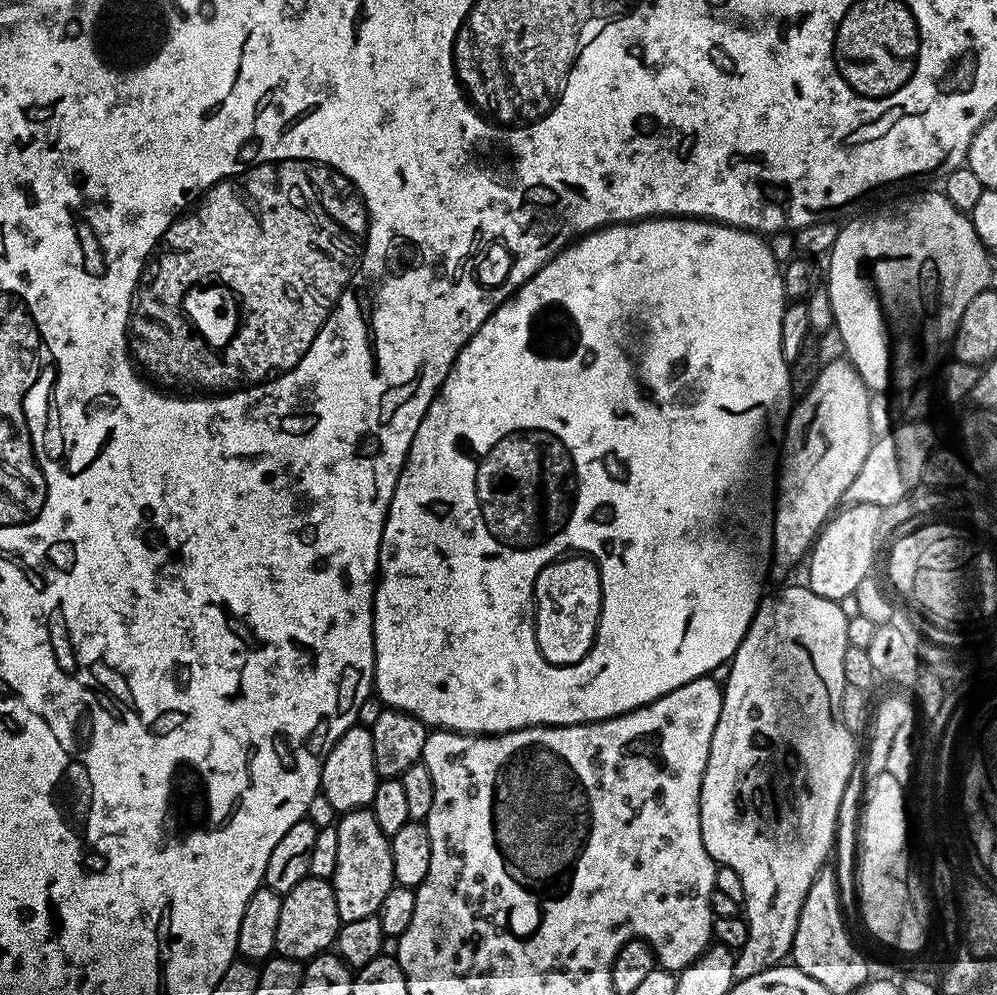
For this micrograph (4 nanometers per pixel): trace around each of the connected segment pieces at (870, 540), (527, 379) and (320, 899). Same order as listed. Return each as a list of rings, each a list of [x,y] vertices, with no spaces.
[[[849,504],[841,507],[821,528],[806,560],[806,584],[814,594],[840,600],[855,593],[858,584],[870,576],[872,563],[876,560],[876,539],[882,536],[880,509],[869,504]]]
[[[654,216],[654,217],[652,217],[652,219],[651,219],[651,220],[634,220],[634,221],[632,221],[632,223],[630,223],[630,224],[610,224],[610,225],[608,225],[608,227],[606,227],[606,228],[598,228],[598,229],[596,229],[596,231],[595,231],[595,232],[589,232],[589,233],[588,233],[588,235],[587,235],[587,236],[581,236],[581,237],[580,237],[580,239],[579,239],[579,240],[577,240],[577,241],[575,241],[575,242],[573,242],[573,243],[571,243],[571,244],[569,244],[569,245],[568,245],[568,247],[567,247],[567,248],[563,248],[563,249],[562,249],[562,250],[561,250],[561,252],[560,252],[560,253],[558,253],[558,255],[556,255],[556,257],[554,257],[554,259],[553,259],[553,260],[548,260],[548,261],[547,261],[547,262],[546,262],[546,263],[545,263],[545,264],[544,264],[544,265],[542,265],[542,266],[541,266],[541,267],[540,267],[540,268],[539,268],[539,269],[538,269],[538,270],[537,270],[537,271],[536,271],[536,272],[535,272],[535,274],[533,274],[533,275],[532,275],[532,277],[530,277],[530,278],[529,278],[529,279],[528,279],[528,280],[527,280],[527,282],[526,282],[526,283],[525,283],[525,284],[524,284],[524,285],[523,285],[523,286],[521,286],[521,288],[520,288],[520,289],[518,289],[518,290],[517,290],[517,292],[516,292],[516,293],[515,293],[515,294],[514,294],[514,295],[513,295],[513,296],[511,296],[511,298],[509,298],[509,300],[508,300],[508,301],[507,301],[507,302],[506,302],[506,303],[505,303],[505,304],[503,304],[503,305],[502,305],[502,306],[498,306],[498,310],[494,310],[494,314],[490,314],[490,318],[486,318],[486,322],[482,322],[482,326],[481,326],[481,327],[480,327],[480,328],[479,328],[479,329],[478,329],[478,330],[477,330],[477,331],[476,331],[476,332],[475,332],[475,333],[474,333],[474,334],[473,334],[473,335],[472,335],[472,336],[471,336],[471,337],[470,337],[470,338],[469,338],[469,339],[468,339],[468,341],[467,341],[467,342],[466,342],[466,346],[462,346],[462,350],[461,350],[461,351],[460,351],[460,353],[459,353],[459,354],[458,354],[458,358],[457,358],[457,359],[456,359],[456,361],[454,361],[454,362],[453,362],[453,364],[452,364],[452,369],[451,369],[451,370],[450,370],[450,374],[449,374],[449,375],[448,375],[448,377],[447,377],[447,378],[446,378],[446,379],[445,379],[445,380],[444,380],[444,385],[442,385],[442,386],[441,386],[441,387],[440,387],[440,389],[439,389],[439,390],[438,390],[438,391],[437,391],[437,392],[436,392],[436,397],[434,397],[434,398],[433,398],[433,399],[432,399],[432,401],[431,401],[431,402],[430,402],[430,406],[429,406],[429,407],[428,407],[428,409],[427,409],[427,410],[426,410],[426,414],[425,414],[425,415],[424,415],[424,417],[423,417],[423,418],[422,418],[422,422],[418,422],[418,430],[417,430],[417,431],[416,431],[416,433],[415,433],[415,434],[414,434],[414,438],[413,438],[413,439],[412,439],[412,441],[411,441],[411,442],[410,442],[410,450],[409,450],[409,451],[408,451],[408,456],[407,456],[407,457],[406,457],[406,458],[405,458],[405,459],[404,459],[404,468],[403,468],[403,470],[401,470],[401,472],[400,472],[400,477],[399,477],[399,478],[398,478],[398,482],[397,482],[397,483],[396,483],[396,489],[395,489],[395,490],[394,490],[394,498],[393,498],[393,499],[392,499],[392,501],[391,501],[391,502],[390,502],[390,506],[389,506],[389,507],[388,507],[388,513],[387,513],[387,514],[386,514],[386,518],[385,518],[385,519],[384,519],[384,529],[383,529],[383,530],[382,530],[382,542],[381,542],[381,543],[380,543],[380,563],[379,563],[379,565],[378,565],[378,583],[377,583],[377,584],[376,584],[376,585],[375,585],[375,588],[374,588],[374,603],[373,603],[373,606],[372,606],[372,641],[373,641],[373,642],[374,642],[374,650],[375,650],[375,651],[376,651],[376,675],[375,675],[375,677],[374,677],[374,692],[375,692],[375,695],[377,695],[377,696],[379,696],[379,697],[380,697],[380,702],[381,702],[381,705],[384,705],[384,706],[387,706],[387,707],[388,707],[388,708],[389,708],[389,709],[392,709],[392,710],[395,710],[395,711],[397,711],[397,712],[408,712],[408,713],[410,713],[410,714],[411,714],[411,715],[412,715],[412,716],[416,716],[416,717],[418,717],[418,718],[419,718],[419,720],[420,720],[420,721],[421,721],[421,722],[422,722],[422,723],[424,723],[424,724],[427,724],[427,725],[428,725],[428,727],[429,727],[429,729],[432,729],[432,730],[447,730],[447,731],[449,731],[449,732],[467,732],[467,733],[468,733],[468,735],[469,735],[469,736],[501,736],[501,735],[502,735],[502,734],[503,734],[503,733],[504,733],[504,732],[513,732],[513,731],[514,731],[514,730],[522,730],[522,729],[523,729],[523,728],[543,728],[543,727],[545,727],[545,728],[553,728],[553,727],[554,727],[554,726],[570,726],[570,725],[571,725],[571,724],[589,724],[589,723],[590,723],[590,722],[594,722],[594,721],[595,721],[595,720],[605,720],[605,719],[606,719],[606,718],[610,718],[610,717],[611,717],[611,716],[621,716],[621,715],[622,715],[622,714],[626,714],[626,713],[627,713],[627,712],[632,712],[632,711],[634,711],[634,709],[635,709],[635,708],[640,708],[640,707],[642,707],[642,705],[644,705],[644,704],[649,704],[649,703],[650,703],[650,702],[654,702],[654,701],[655,701],[655,700],[657,700],[657,699],[658,699],[658,698],[662,698],[662,697],[663,697],[663,696],[665,696],[665,695],[666,695],[666,694],[670,694],[670,690],[674,690],[674,689],[675,689],[675,688],[677,688],[677,687],[678,687],[678,686],[682,686],[682,685],[683,685],[683,684],[685,684],[685,683],[686,683],[686,682],[690,682],[690,681],[691,681],[691,680],[693,680],[693,679],[694,679],[694,678],[698,678],[698,677],[699,677],[699,676],[707,676],[707,675],[709,675],[709,674],[712,674],[712,673],[715,673],[715,671],[714,671],[714,670],[715,670],[715,668],[716,668],[716,667],[718,667],[718,666],[719,666],[719,664],[724,664],[724,665],[727,665],[727,664],[728,664],[728,663],[729,663],[729,661],[731,661],[731,659],[732,659],[732,656],[733,656],[733,655],[734,655],[734,653],[736,653],[736,651],[737,651],[737,650],[738,650],[738,646],[739,646],[739,645],[740,645],[740,643],[741,643],[741,642],[742,642],[742,638],[743,638],[743,637],[744,637],[744,635],[745,635],[745,634],[746,634],[746,630],[747,630],[747,629],[748,629],[748,627],[749,627],[749,626],[750,626],[750,622],[751,622],[751,621],[752,621],[752,615],[753,615],[753,614],[754,614],[754,613],[756,613],[756,605],[757,605],[757,604],[759,604],[759,603],[760,603],[760,601],[761,601],[761,599],[762,599],[762,591],[761,591],[761,592],[760,592],[760,587],[762,587],[762,586],[763,586],[763,584],[764,584],[764,571],[766,571],[766,570],[767,570],[767,568],[770,568],[770,557],[771,557],[771,556],[772,556],[772,555],[773,555],[773,551],[772,551],[772,516],[771,516],[771,515],[770,515],[770,492],[769,492],[769,496],[768,496],[768,479],[770,479],[770,478],[771,478],[771,476],[772,476],[772,479],[773,479],[773,476],[774,476],[774,456],[773,456],[773,460],[772,460],[772,435],[774,435],[774,434],[775,434],[775,432],[776,432],[776,435],[777,435],[777,433],[779,433],[779,432],[780,432],[780,431],[781,431],[781,429],[783,429],[783,427],[784,427],[784,425],[785,425],[785,423],[786,423],[786,421],[787,421],[787,419],[788,419],[788,413],[789,413],[789,411],[790,411],[790,409],[791,409],[791,407],[792,407],[792,405],[793,405],[793,403],[794,403],[794,393],[793,393],[793,391],[792,391],[792,378],[791,378],[791,375],[790,375],[790,364],[789,364],[789,361],[787,361],[787,360],[785,360],[785,359],[784,359],[784,355],[783,355],[783,354],[782,354],[782,318],[783,318],[783,317],[784,317],[784,310],[785,310],[785,307],[786,307],[786,297],[785,297],[785,295],[784,295],[784,273],[783,273],[783,271],[782,271],[782,268],[781,268],[781,265],[780,265],[780,264],[779,264],[779,263],[778,263],[778,264],[777,264],[777,265],[776,265],[776,256],[775,256],[775,254],[774,254],[774,253],[772,253],[772,248],[771,248],[771,246],[770,246],[770,245],[768,245],[768,244],[767,244],[767,242],[766,242],[766,241],[764,241],[764,240],[767,240],[767,239],[765,239],[765,237],[764,237],[764,236],[763,236],[763,235],[760,235],[760,234],[757,234],[757,233],[755,233],[755,232],[749,232],[749,231],[747,231],[747,230],[745,230],[745,229],[742,229],[742,228],[733,228],[733,227],[732,227],[732,225],[731,225],[731,224],[717,224],[717,223],[716,223],[716,221],[715,221],[715,220],[698,220],[698,219],[695,219],[695,218],[685,218],[685,217],[683,217],[683,216]]]
[[[308,876],[298,882],[294,890],[283,893],[282,914],[278,917],[276,952],[291,960],[307,962],[335,945],[340,926],[340,915],[331,883]]]

